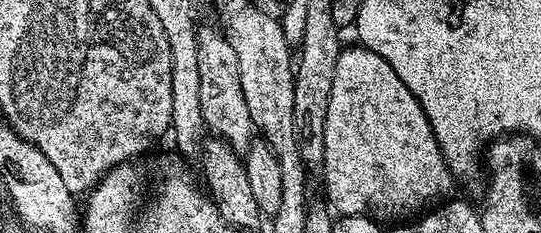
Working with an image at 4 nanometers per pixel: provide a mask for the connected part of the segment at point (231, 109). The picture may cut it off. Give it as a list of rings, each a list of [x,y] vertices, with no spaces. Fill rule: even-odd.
[[[201,27],[197,30],[199,103],[203,119],[214,138],[226,141],[232,149],[245,151],[254,140],[255,130],[251,111],[247,111],[247,103],[243,99],[243,83],[239,83],[239,58],[235,56],[235,47],[231,47],[224,32],[214,29]]]

